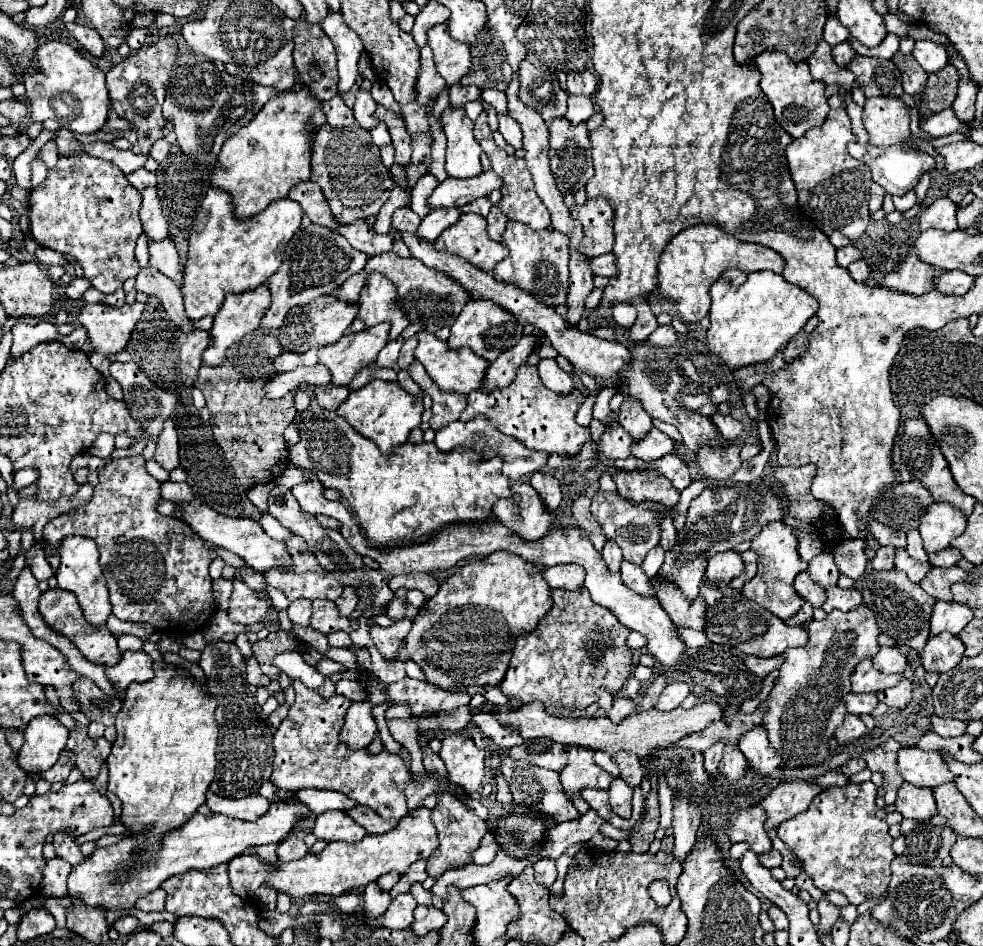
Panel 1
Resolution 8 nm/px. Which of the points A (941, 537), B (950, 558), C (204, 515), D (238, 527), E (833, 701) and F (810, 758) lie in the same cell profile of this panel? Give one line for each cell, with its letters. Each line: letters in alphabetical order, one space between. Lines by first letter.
A
B
C D
E F

